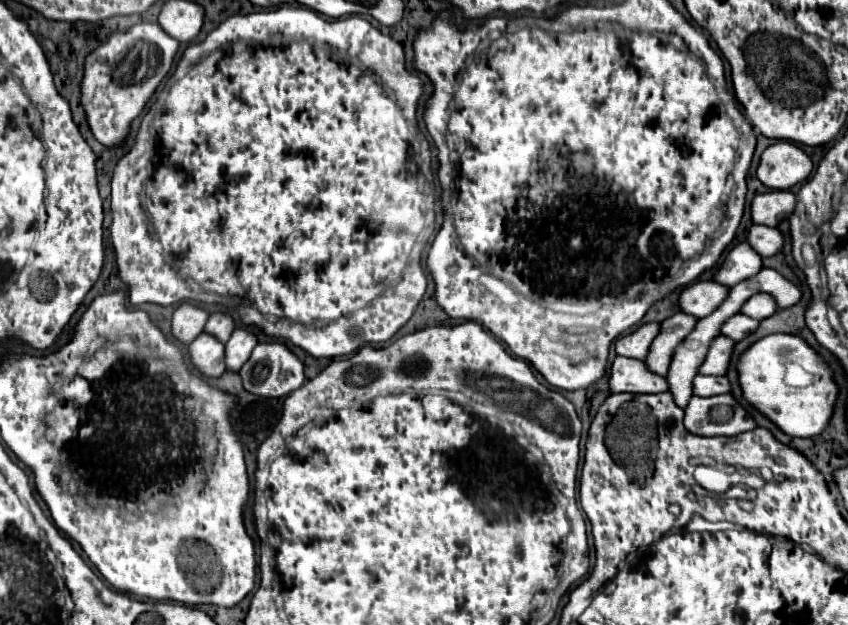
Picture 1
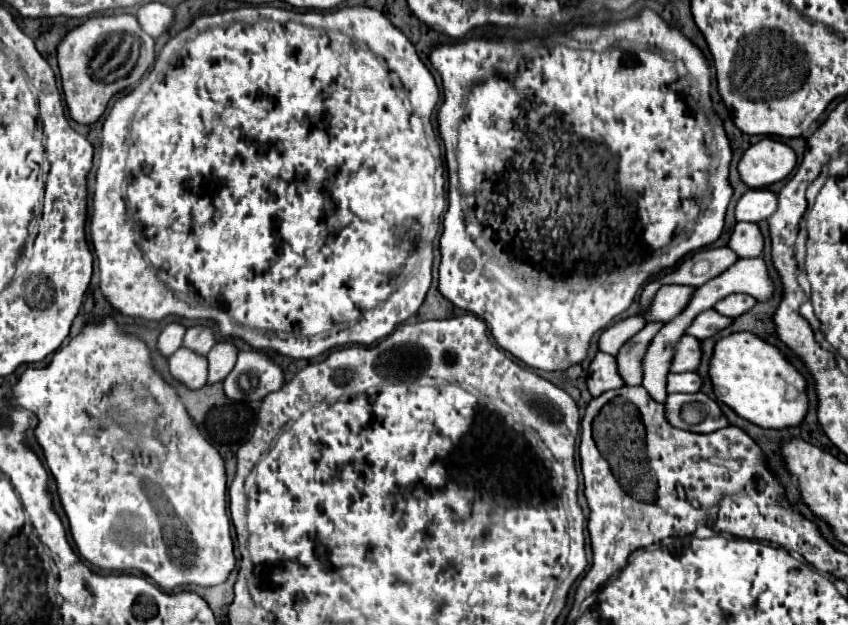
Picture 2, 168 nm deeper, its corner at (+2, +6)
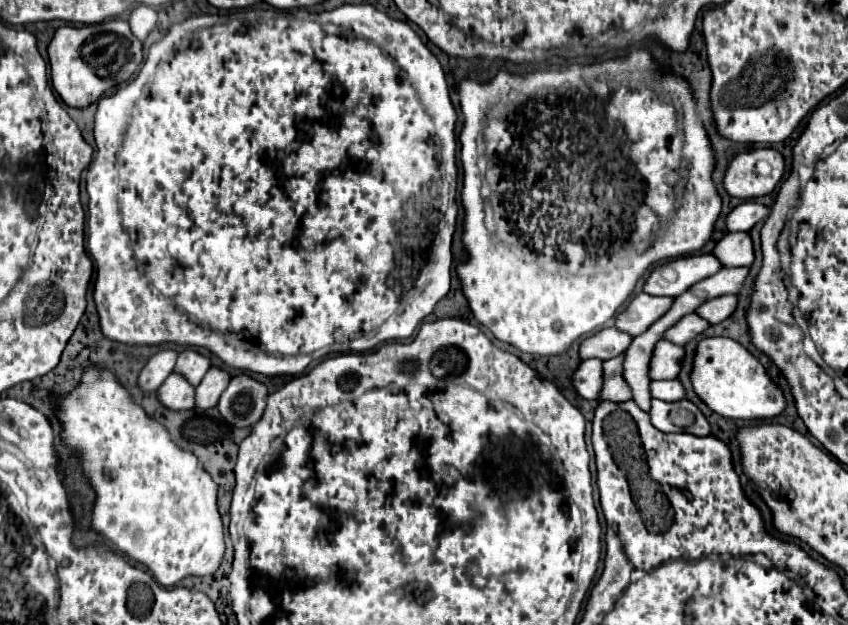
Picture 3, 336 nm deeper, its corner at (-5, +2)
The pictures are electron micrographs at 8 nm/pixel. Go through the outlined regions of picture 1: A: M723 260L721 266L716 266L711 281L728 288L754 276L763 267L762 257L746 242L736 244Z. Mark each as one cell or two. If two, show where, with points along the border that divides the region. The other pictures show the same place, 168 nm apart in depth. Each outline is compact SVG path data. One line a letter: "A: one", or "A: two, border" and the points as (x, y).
A: one

